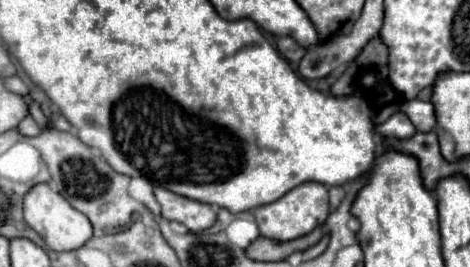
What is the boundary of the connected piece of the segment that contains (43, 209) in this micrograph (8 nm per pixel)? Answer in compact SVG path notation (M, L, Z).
M46 183L34 185L26 197L24 197L24 221L44 239L44 243L54 251L72 251L82 247L92 237L92 225L88 217L84 217L80 211L72 209L60 193L52 191Z

